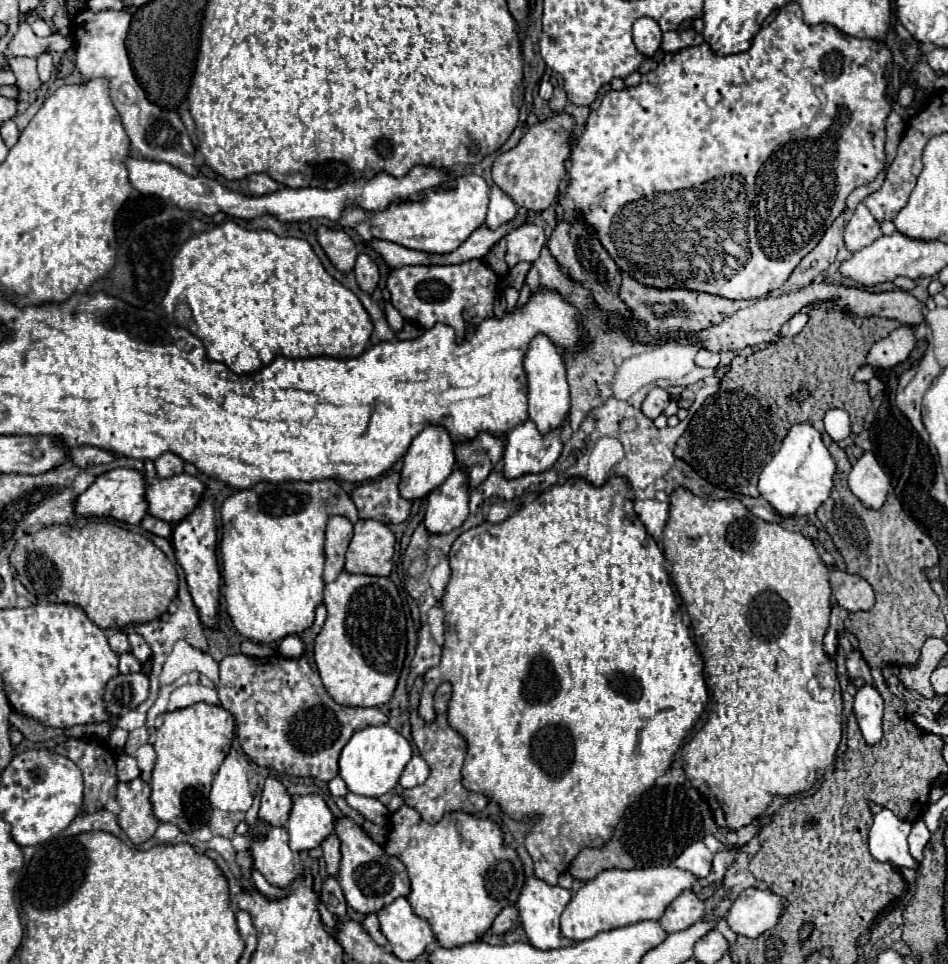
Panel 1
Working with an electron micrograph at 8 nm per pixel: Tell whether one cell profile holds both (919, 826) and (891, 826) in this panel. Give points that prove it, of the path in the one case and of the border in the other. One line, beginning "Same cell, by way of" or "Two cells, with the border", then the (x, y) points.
Two cells, with the border (912, 824), (912, 829), (908, 838), (909, 853), (911, 853), (913, 859), (915, 859), (915, 861), (918, 861), (918, 863)

